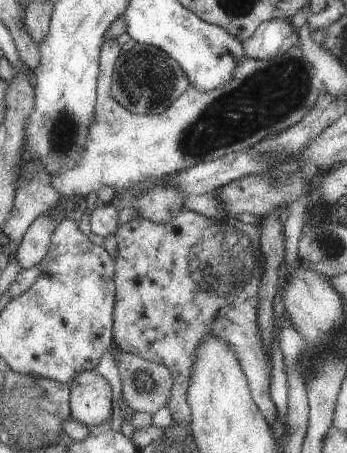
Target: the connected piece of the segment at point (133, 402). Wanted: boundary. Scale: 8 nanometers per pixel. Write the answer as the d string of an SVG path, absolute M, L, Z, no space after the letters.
M120 350L114 358L121 383L121 398L132 413L152 416L167 405L173 379L166 367Z

